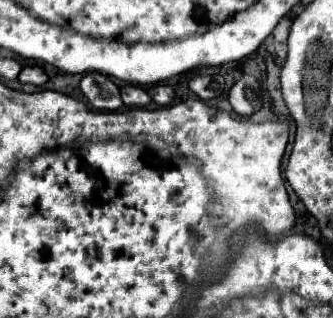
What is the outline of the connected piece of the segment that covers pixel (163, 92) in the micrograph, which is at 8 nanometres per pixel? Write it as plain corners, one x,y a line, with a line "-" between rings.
161,83
161,85
151,85
149,95
157,105
169,105
173,101
173,97
175,97
175,91
173,91
171,85

